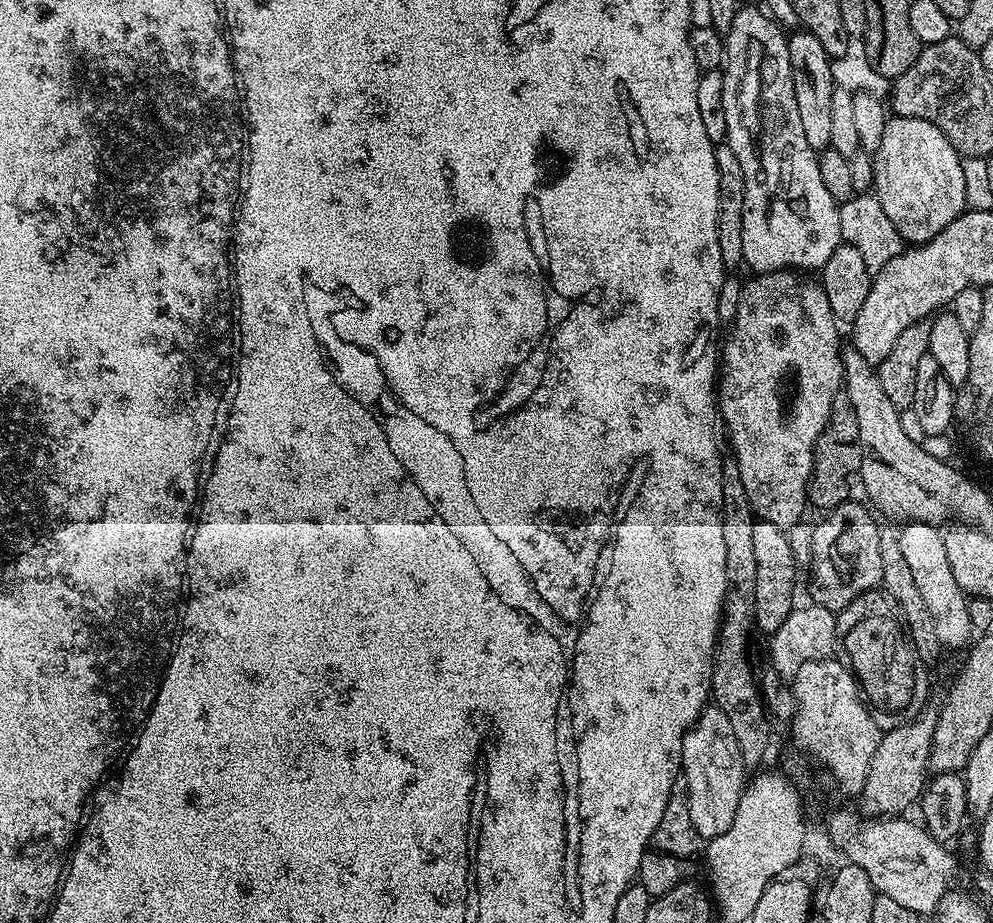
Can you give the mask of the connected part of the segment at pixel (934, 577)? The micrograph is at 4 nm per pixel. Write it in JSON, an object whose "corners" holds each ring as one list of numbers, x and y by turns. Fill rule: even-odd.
{"corners":[[908,522,899,529,898,535,902,555,912,571,914,583,918,585,918,591,926,601,926,610,930,610,930,618,934,618,934,631,938,634,938,642,945,649,963,649,974,636,968,613,969,597,964,595,962,586,958,586,958,581,950,570,950,561,946,559,944,532,932,524]]}

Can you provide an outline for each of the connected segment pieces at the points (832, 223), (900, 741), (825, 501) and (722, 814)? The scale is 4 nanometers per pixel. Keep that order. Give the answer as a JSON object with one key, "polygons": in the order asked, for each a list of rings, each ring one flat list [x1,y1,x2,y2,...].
{"polygons":[[[737,7,734,22,730,22,730,30,724,41,724,85,722,86,722,106,726,106,726,147,734,150,734,158,742,165,742,178,746,178,746,198,742,206,742,261,755,275,781,272,787,270,813,270,824,267,837,246,843,241,839,226,840,204,830,196,819,173,817,153,806,142,806,133,802,131,802,118,798,118,798,98,794,98,794,78,790,66,790,50,785,29,772,19,767,11,759,12,756,8]],[[925,710,897,728,889,728,878,742,878,750,870,758,870,766,866,770,864,788,858,794,858,800,864,803,869,817,892,818,904,814,908,807,919,801,926,779,929,777,928,759,930,746,934,742,934,726,937,713]],[[841,391,838,394,834,394,834,406,830,410,830,418,828,419,828,425,822,430,822,434,818,438,816,443,816,450,812,454,812,478,808,482,808,502,809,505,814,509,824,508,823,510,831,510,837,508,839,504,845,503,849,499,848,491,852,488,852,480,854,484,854,477,859,473,860,463,862,462,862,446,860,445,860,439,858,438,858,414,856,413,856,407,850,402,850,398]],[[705,707,685,734,680,767,688,787,690,822,694,822,694,830,698,830,705,842,718,838,718,834,726,834,726,830,730,830,730,822,734,822,738,802,746,787,746,765,742,750,738,750,734,726,730,726,730,718,726,718,720,708]]]}

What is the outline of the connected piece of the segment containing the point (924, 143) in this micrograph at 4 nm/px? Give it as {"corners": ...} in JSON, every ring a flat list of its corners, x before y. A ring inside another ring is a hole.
{"corners":[[893,115,888,119,886,130,882,130,882,138,878,142,878,150,874,153,872,188,875,198,881,203,882,210,905,245,930,242,930,238,942,234,942,230,946,230,946,226,950,226,950,222,954,222,954,218,965,211,967,190,963,168,964,160,960,153,948,141,946,134,938,130,938,126,922,118]]}

